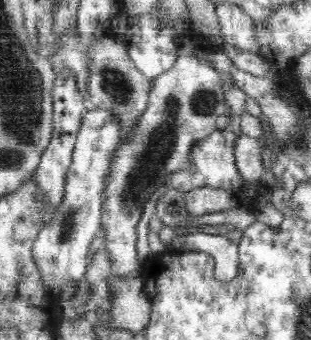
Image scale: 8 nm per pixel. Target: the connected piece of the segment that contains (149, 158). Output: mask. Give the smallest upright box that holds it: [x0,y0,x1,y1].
[49,30,227,277]

